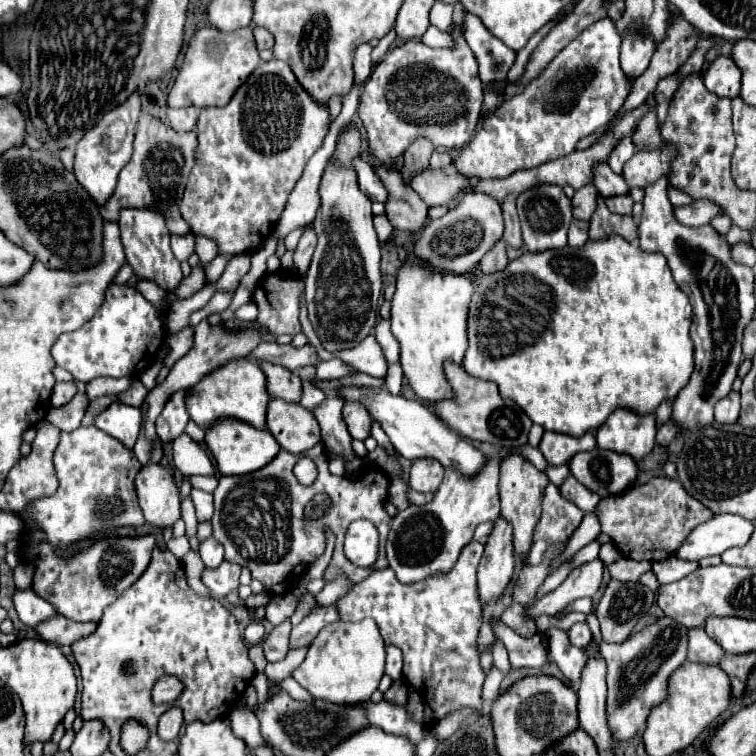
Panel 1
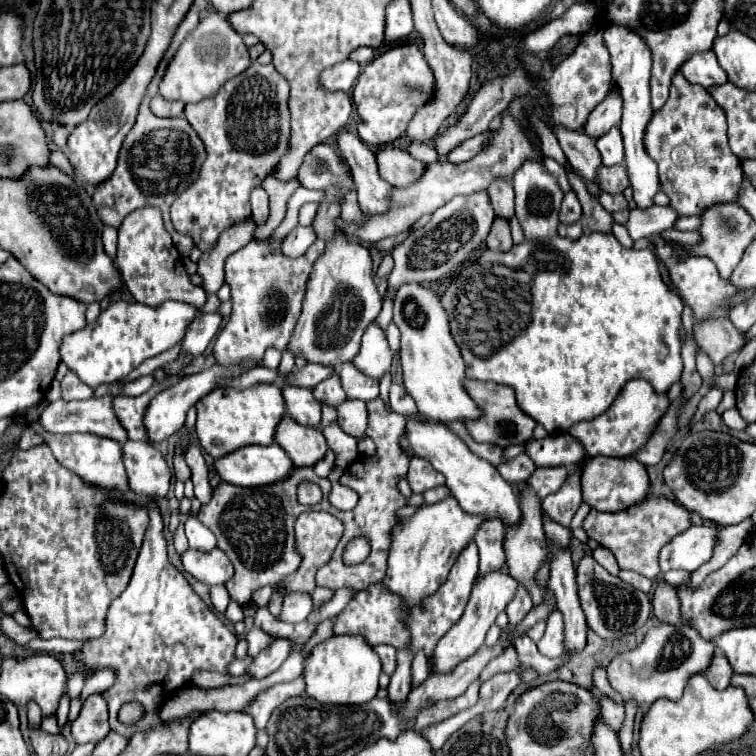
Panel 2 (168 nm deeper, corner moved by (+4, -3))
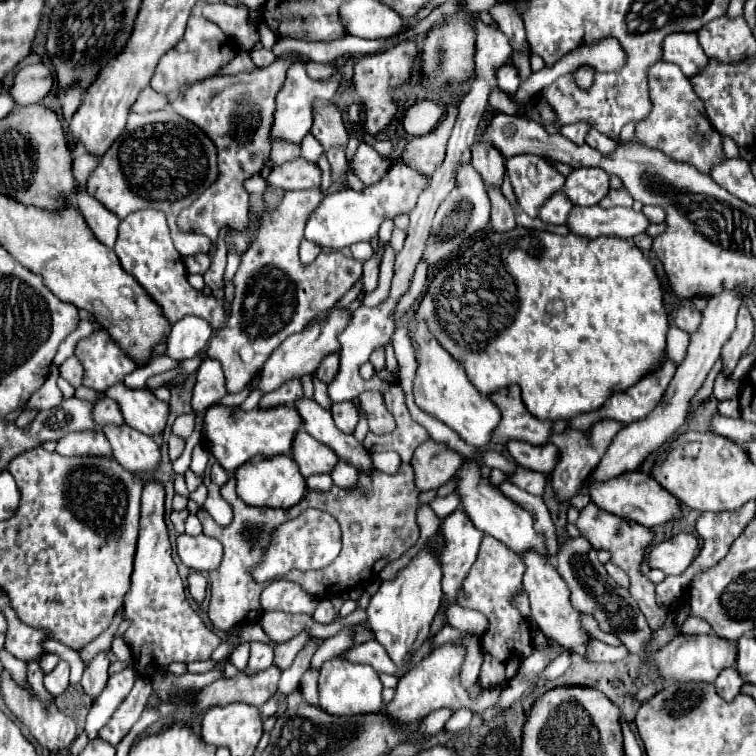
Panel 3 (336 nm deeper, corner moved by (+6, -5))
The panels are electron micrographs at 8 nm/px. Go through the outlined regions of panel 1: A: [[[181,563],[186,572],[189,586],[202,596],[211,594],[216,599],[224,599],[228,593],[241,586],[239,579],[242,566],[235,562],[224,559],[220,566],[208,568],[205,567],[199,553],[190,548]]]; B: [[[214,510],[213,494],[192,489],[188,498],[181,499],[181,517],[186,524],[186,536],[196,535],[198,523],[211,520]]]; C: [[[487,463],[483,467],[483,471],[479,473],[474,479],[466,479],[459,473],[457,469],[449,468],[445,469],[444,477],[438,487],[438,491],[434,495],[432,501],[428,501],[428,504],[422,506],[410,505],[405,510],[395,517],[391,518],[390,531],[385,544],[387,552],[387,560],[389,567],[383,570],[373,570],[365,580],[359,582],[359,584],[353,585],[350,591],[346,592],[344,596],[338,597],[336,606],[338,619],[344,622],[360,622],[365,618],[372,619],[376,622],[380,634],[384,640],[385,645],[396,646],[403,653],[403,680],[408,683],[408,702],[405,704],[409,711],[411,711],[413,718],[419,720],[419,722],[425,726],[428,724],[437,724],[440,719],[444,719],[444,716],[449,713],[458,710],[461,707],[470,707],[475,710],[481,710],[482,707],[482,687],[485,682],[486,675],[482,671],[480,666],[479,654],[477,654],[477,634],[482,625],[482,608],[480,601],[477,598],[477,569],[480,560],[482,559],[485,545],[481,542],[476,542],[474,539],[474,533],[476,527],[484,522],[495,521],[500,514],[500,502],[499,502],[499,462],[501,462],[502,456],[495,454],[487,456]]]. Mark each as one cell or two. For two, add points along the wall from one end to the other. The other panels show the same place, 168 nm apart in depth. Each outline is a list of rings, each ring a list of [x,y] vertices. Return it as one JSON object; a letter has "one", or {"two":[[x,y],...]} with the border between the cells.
{"A":{"two":[[204,566],[201,571],[201,581],[210,593]]},"B":{"two":[[191,495],[194,509],[198,522]]},"C":{"two":[[473,541],[460,551],[454,565],[443,574],[412,583],[402,583],[388,567]]}}

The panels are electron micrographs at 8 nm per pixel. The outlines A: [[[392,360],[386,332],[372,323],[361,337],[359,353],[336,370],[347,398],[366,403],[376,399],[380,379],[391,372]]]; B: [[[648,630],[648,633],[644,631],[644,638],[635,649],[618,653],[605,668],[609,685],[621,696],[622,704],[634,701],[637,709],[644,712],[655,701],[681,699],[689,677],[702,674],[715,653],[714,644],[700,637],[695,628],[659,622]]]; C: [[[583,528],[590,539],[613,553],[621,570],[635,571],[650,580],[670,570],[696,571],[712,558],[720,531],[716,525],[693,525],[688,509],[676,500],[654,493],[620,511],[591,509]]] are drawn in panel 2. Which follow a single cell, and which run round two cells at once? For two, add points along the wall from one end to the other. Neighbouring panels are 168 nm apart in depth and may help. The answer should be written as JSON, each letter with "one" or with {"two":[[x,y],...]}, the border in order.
{"A":{"two":[[349,362],[367,376],[379,381]]},"B":"one","C":{"two":[[692,525],[676,534],[658,552],[658,567],[662,572]]}}

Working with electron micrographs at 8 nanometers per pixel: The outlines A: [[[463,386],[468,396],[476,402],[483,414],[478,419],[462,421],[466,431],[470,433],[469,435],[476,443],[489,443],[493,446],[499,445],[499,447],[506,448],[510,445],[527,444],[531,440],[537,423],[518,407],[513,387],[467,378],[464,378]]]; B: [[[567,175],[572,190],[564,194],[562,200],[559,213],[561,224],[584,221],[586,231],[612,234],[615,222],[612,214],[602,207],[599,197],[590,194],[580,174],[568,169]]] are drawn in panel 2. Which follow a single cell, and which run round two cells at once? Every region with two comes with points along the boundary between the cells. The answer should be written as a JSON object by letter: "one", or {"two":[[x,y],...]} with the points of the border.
{"A":"one","B":{"two":[[572,189],[579,201],[583,220]]}}

